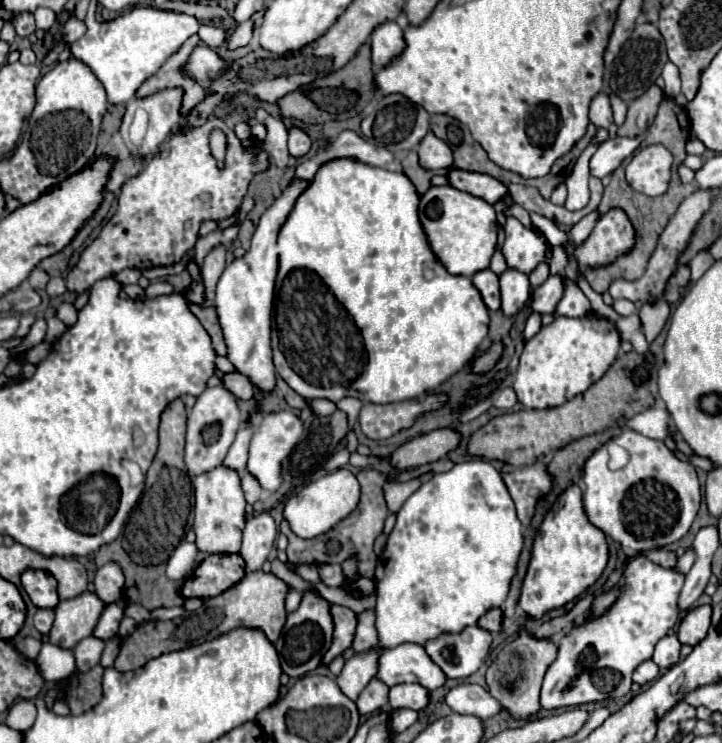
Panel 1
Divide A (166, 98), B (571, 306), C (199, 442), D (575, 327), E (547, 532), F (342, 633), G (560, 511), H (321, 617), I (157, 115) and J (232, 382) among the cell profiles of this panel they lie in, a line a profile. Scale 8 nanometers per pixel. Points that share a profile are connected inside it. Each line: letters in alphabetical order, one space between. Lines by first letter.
A I
B
C
D
E G
F
H
J

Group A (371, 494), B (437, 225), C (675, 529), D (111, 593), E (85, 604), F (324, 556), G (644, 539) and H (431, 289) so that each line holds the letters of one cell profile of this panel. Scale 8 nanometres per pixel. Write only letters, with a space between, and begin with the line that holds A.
A F
B
C G
D
E
H

